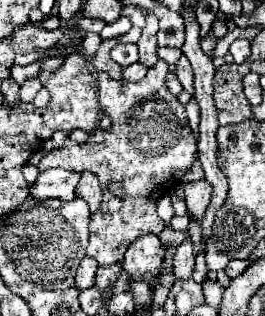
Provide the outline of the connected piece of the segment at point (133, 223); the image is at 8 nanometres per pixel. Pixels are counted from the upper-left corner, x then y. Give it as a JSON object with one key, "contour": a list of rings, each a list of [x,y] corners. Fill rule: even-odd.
{"contour":[[[158,61],[146,77],[137,83],[121,83],[117,80],[110,79],[106,73],[96,73],[98,75],[98,97],[102,97],[102,111],[108,115],[112,121],[112,127],[108,131],[98,131],[94,137],[90,137],[86,143],[76,143],[72,139],[66,139],[62,147],[52,149],[50,153],[44,153],[38,169],[46,171],[50,167],[60,167],[66,171],[82,173],[82,171],[92,171],[102,183],[102,207],[96,215],[92,215],[90,221],[90,241],[86,247],[86,255],[94,257],[98,265],[112,265],[120,263],[126,249],[130,247],[132,241],[146,233],[160,233],[166,225],[156,213],[156,199],[152,197],[154,193],[164,193],[172,189],[174,185],[180,183],[182,175],[192,167],[196,159],[196,139],[192,137],[192,131],[188,127],[188,117],[184,105],[168,91],[166,87],[166,61]],[[108,181],[118,181],[122,183],[126,197],[120,199],[114,197],[108,189]]]}

